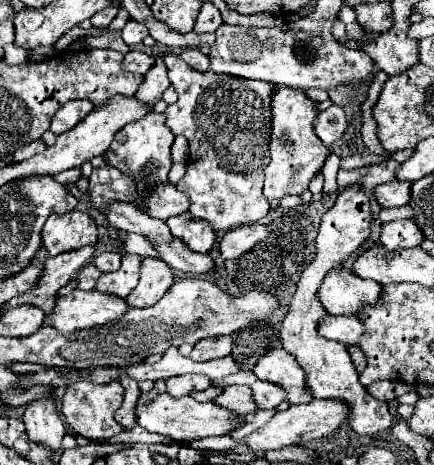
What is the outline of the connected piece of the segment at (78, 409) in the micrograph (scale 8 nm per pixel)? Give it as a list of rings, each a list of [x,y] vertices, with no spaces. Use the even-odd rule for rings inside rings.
[[[79,381],[75,385],[71,385],[63,399],[61,399],[61,413],[67,421],[69,427],[73,427],[73,431],[81,437],[87,439],[111,439],[119,433],[123,433],[121,425],[113,419],[115,411],[121,407],[123,401],[123,387],[119,381],[109,383],[109,385],[93,385],[87,381]]]

